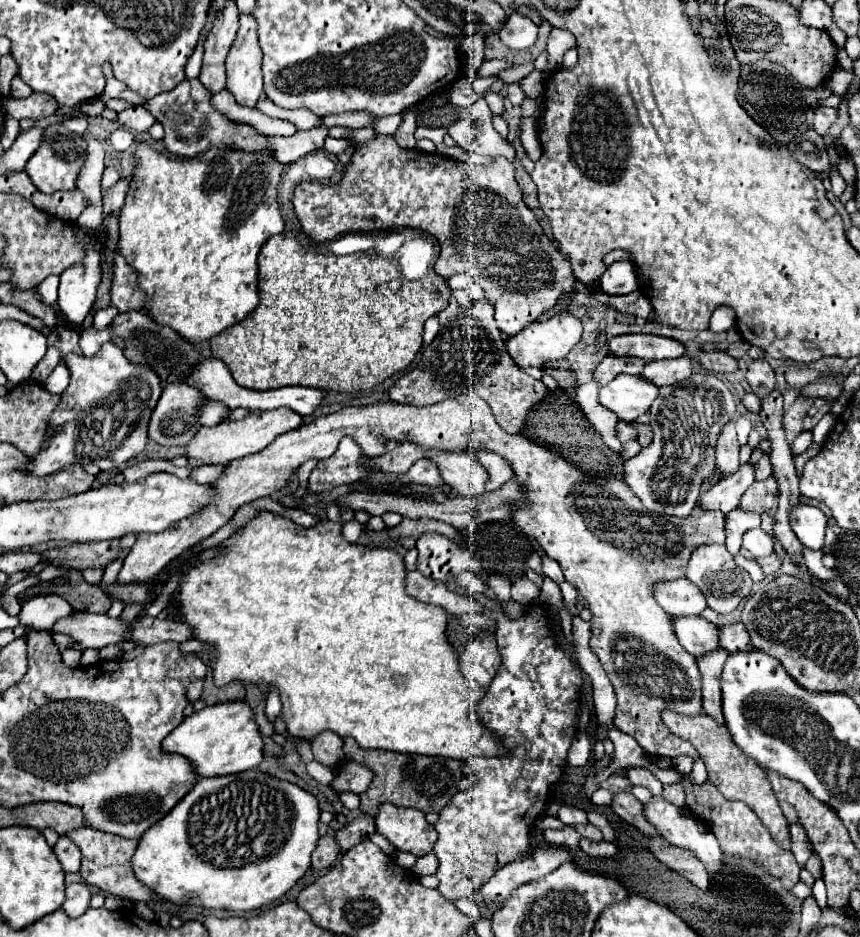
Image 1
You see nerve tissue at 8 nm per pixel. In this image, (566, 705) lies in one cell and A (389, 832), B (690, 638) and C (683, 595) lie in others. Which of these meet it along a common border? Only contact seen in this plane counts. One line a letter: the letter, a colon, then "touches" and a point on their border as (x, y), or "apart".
A: touches (436, 838)
B: apart
C: apart

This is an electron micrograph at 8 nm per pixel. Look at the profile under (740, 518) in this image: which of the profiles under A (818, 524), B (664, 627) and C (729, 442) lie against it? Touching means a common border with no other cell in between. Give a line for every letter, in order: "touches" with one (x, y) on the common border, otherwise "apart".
A: apart
B: touches (725, 529)
C: apart

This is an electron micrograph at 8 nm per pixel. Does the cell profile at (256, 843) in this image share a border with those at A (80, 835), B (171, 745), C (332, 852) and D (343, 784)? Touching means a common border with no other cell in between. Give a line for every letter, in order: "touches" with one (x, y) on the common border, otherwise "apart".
A: touches (138, 878)
B: touches (228, 774)
C: touches (313, 851)
D: apart

